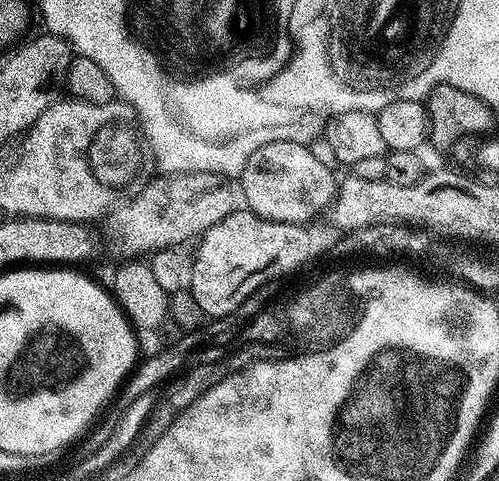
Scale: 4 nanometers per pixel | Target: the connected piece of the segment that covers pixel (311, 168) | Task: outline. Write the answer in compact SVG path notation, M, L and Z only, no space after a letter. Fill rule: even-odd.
M288 140L272 141L271 144L257 149L244 165L240 182L246 198L245 206L261 219L271 219L277 223L309 224L309 219L333 204L336 194L336 178L334 179L333 174L335 172L331 168L320 165L316 158L312 157L307 144Z

